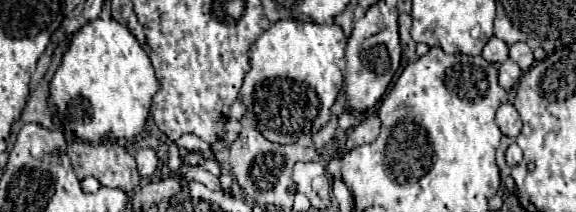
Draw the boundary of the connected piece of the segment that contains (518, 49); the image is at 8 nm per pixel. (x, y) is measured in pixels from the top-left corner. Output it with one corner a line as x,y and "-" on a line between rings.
517,42
511,46
511,54
509,54
523,72
527,72
531,66
533,66
533,50
525,44
525,42

